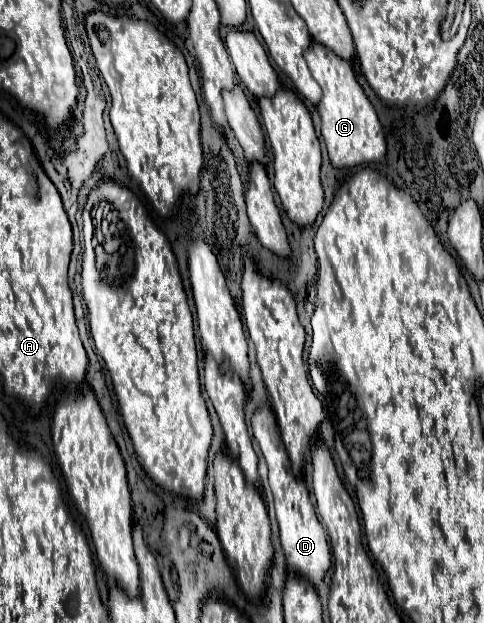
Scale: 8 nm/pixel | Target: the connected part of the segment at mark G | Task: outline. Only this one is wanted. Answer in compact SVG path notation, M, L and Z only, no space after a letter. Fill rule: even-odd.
M311 44L305 52L311 76L319 82L323 98L317 106L321 116L321 136L327 146L327 154L333 168L351 168L363 162L385 162L385 138L381 134L379 118L365 96L363 88L355 80L355 72L349 62L339 60L329 48Z

